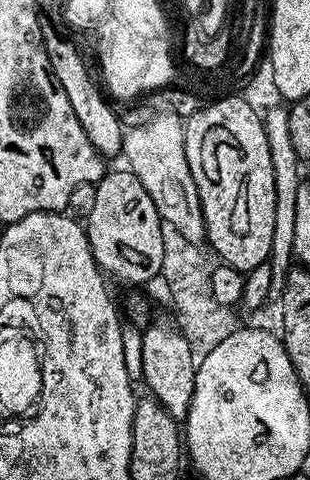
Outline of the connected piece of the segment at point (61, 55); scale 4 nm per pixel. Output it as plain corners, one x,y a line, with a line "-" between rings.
49,23
43,24
42,42
46,48
52,71
56,75
60,87
64,87
64,95
68,95
68,103
72,103
72,111
76,111
76,119
80,119
80,127
84,131
84,135
88,135
88,139
103,158
111,159
110,157
114,156
117,158
122,152
124,126
119,121
116,109
113,109
115,106
111,104
107,94
100,88
99,82
95,78
95,82
90,78
90,69
86,66
85,59
78,54
77,47
56,26
49,25

